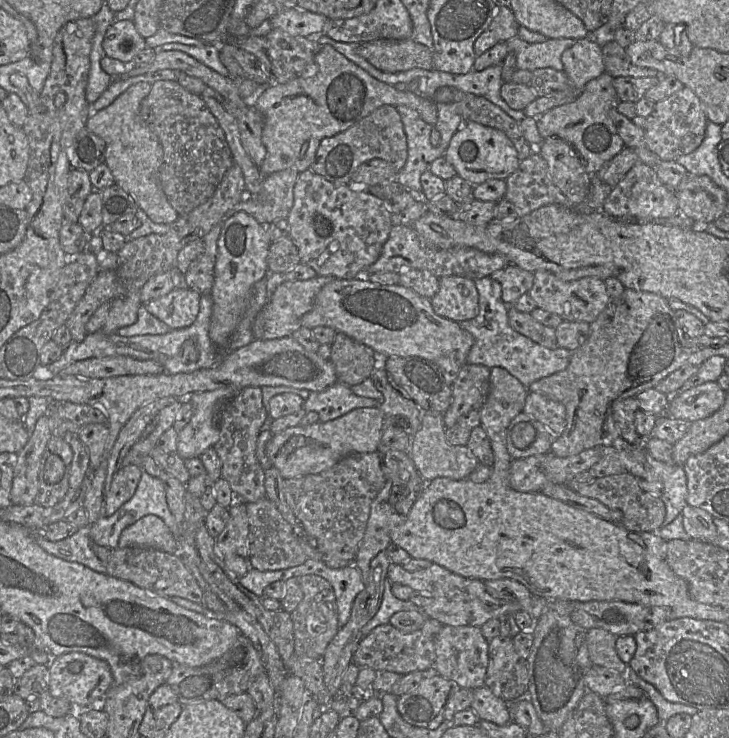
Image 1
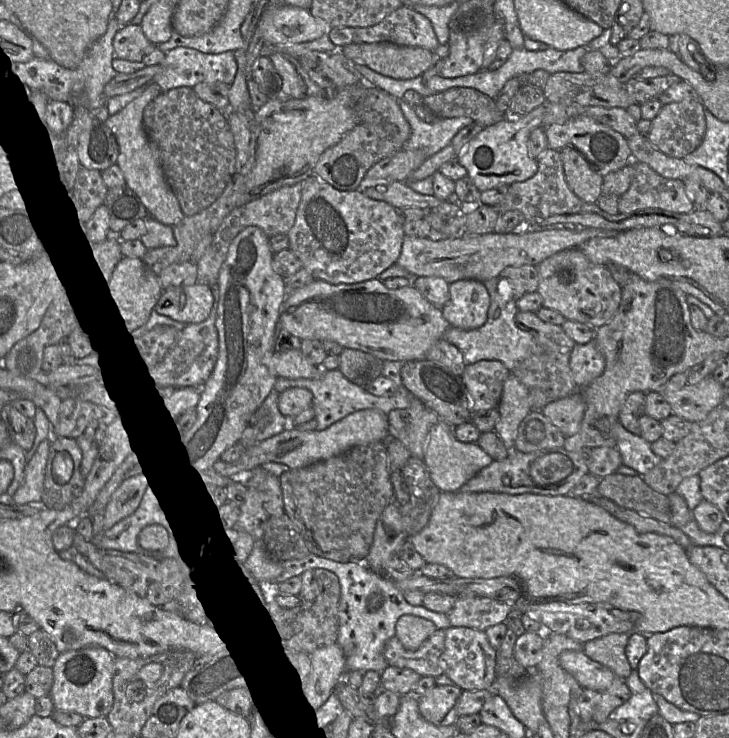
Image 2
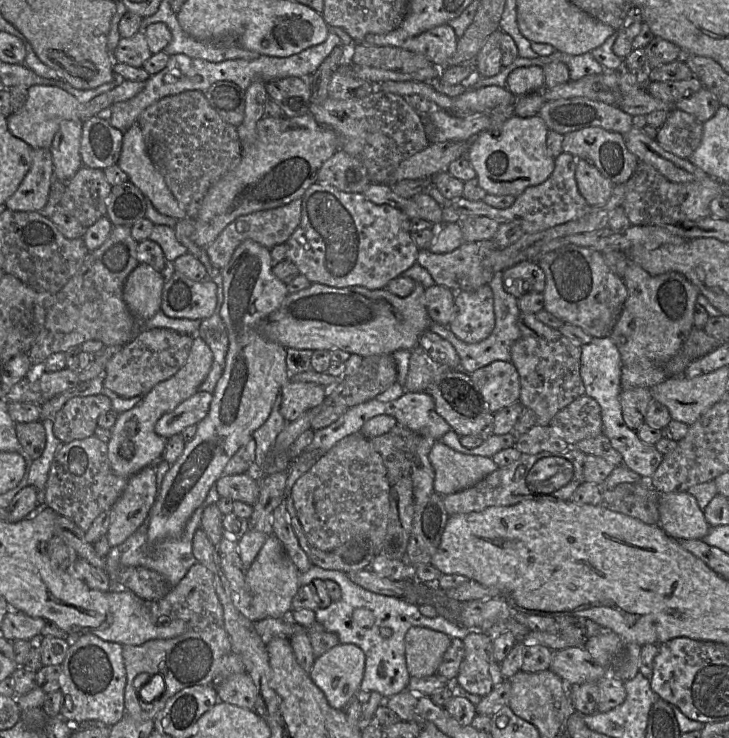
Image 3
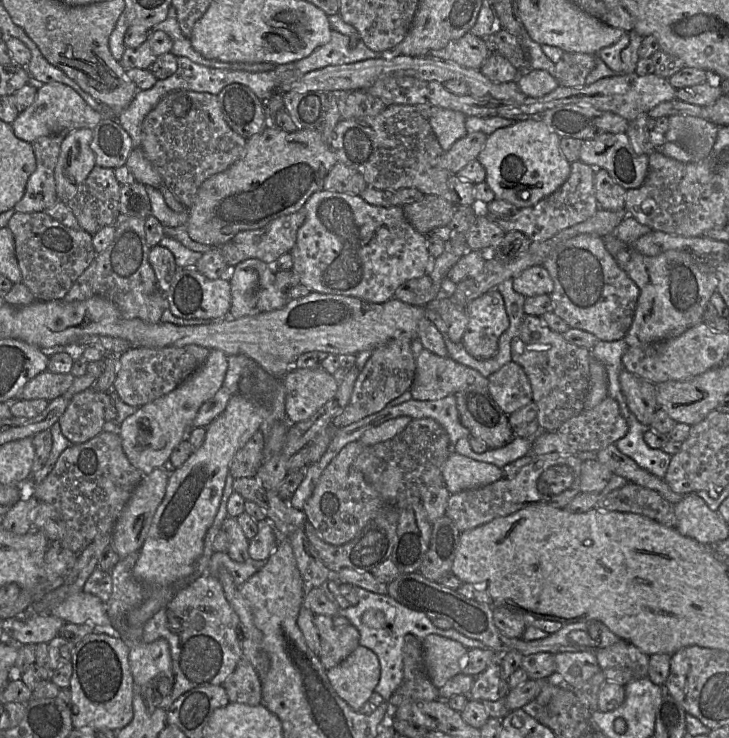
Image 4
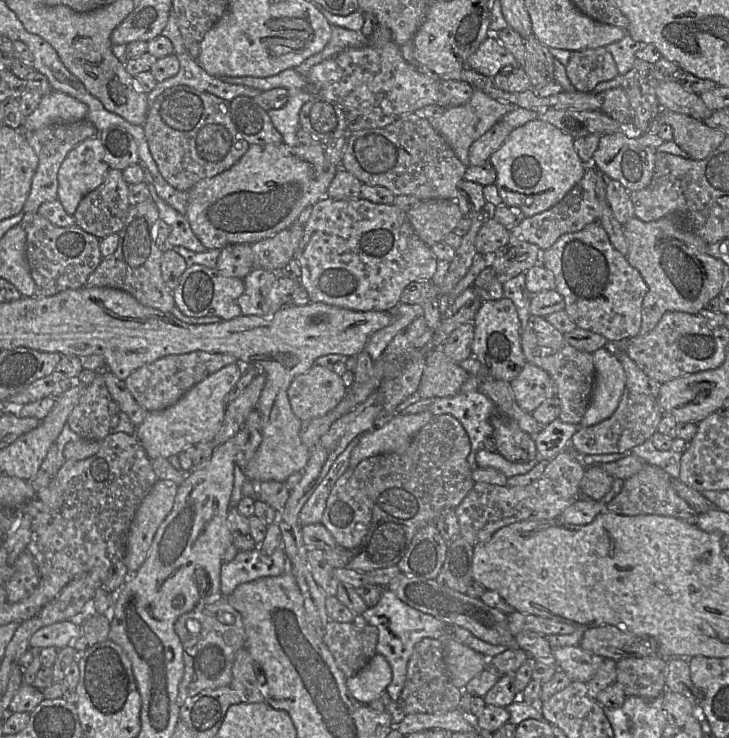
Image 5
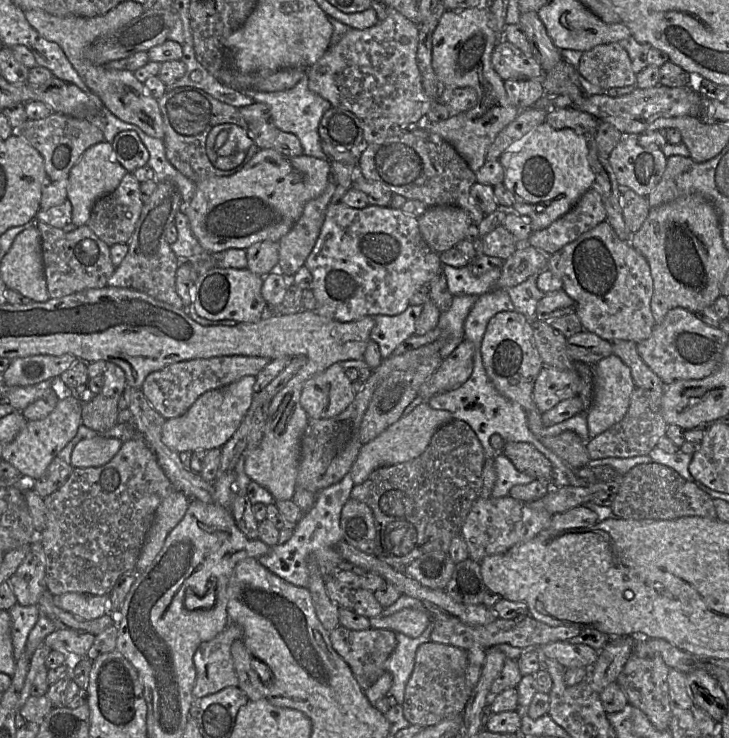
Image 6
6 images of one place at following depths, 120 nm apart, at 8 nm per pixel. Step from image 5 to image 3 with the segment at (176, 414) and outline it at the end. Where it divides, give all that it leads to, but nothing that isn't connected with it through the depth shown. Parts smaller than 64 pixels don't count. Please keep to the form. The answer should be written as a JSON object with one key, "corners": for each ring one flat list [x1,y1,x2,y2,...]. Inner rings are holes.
{"corners":[[193,336,193,344,186,363,180,370,155,385,149,393,132,409,117,416,111,430,111,437,107,442,108,459,113,472,119,476,131,477,163,456,167,438,155,432,155,424,166,413,172,412,178,405,199,391,200,385,208,376,213,363,213,353,205,341]]}

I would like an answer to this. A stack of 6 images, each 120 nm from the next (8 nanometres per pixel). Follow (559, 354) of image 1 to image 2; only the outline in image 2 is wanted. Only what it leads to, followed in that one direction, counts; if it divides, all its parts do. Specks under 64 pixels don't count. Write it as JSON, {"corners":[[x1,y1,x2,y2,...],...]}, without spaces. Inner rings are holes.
{"corners":[[497,276,483,282,491,300,487,321,484,325,473,330,463,330,451,326,444,334,444,338,462,352,466,366,481,360,496,360,503,363,512,372,519,362,532,355,544,353,544,347,529,332,521,330,516,325,515,316,518,312,516,300,512,296,502,297,499,294,498,284,501,280,502,278],[594,338,587,344,576,344,570,356,572,377,579,389,599,377,605,369,605,358]]}

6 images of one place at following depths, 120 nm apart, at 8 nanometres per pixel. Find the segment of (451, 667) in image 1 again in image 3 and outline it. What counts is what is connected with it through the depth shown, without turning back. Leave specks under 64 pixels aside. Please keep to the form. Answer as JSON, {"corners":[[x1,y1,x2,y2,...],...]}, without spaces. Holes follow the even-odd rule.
{"corners":[[470,631,462,640,465,656,455,679,465,691,484,697,505,681,494,658,492,638,482,631]]}

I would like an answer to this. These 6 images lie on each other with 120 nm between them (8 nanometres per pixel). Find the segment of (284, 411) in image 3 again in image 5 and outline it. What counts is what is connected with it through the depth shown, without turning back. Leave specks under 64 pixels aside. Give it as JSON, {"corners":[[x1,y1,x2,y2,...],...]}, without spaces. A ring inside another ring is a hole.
{"corners":[[314,365,293,379,288,397,293,413,305,422,332,411,347,391,341,376,330,368]]}

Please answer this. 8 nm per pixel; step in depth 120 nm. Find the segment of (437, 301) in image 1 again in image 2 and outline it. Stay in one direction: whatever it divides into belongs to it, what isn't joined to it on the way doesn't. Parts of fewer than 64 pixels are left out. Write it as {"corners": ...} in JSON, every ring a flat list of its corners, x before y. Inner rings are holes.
{"corners":[[458,280,449,284,449,294,441,312,452,327,473,330,485,324,491,300,483,282]]}

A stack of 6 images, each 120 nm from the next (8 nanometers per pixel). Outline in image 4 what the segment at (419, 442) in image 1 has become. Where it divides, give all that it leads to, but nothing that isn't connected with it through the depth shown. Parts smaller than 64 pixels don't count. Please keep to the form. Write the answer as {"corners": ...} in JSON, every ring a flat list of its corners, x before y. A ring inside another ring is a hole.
{"corners":[[452,452,442,470,445,487,450,494,479,488,503,477,502,469,484,461]]}

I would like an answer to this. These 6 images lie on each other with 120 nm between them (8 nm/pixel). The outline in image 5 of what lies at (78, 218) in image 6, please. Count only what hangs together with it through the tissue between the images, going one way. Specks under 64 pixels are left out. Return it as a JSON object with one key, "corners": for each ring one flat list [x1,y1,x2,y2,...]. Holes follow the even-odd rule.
{"corners":[[98,136,84,140,68,153,58,171,57,200,69,215,74,215,85,195,103,183,109,169,103,160,103,146]]}

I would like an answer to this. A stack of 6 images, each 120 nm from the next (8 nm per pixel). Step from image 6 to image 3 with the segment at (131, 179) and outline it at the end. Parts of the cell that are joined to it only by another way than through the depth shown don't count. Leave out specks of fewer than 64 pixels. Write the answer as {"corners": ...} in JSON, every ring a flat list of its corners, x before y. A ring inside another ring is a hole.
{"corners":[[82,166,67,182,60,206,88,228,107,216,107,199,111,189,103,170]]}

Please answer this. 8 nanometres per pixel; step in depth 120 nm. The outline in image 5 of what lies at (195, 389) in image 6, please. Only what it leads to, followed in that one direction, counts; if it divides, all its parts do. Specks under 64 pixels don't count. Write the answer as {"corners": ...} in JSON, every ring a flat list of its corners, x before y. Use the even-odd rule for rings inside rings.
{"corners":[[194,351,186,354,167,355,134,370,124,381,135,400,146,410,160,411,174,405,197,383,224,366,237,363,229,353]]}

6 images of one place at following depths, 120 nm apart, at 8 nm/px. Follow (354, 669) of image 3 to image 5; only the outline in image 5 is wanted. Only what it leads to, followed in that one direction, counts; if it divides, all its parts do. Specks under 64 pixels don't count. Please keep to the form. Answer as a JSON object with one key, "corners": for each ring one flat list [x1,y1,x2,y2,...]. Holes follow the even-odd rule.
{"corners":[[376,653,356,675,347,678,346,685,358,702,368,705,378,700,392,679,392,670,387,660]]}

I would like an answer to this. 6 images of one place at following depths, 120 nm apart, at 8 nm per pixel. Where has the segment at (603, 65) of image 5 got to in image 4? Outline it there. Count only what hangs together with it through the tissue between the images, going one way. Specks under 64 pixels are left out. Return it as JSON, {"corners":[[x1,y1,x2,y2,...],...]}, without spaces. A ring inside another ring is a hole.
{"corners":[[565,52,561,59,555,63,554,77,560,86,584,86,586,78,595,64,595,54]]}

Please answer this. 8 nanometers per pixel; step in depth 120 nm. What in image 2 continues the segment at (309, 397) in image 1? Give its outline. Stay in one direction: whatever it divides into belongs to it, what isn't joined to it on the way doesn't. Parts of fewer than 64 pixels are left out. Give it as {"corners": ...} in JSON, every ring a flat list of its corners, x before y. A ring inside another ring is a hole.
{"corners":[[338,369,323,370,321,375,315,379,277,378,273,390,280,394,284,390,293,387,308,389,313,394,311,406,315,412,316,431,326,430,334,423,357,411,375,410,386,415,396,409,405,409,410,405,412,396,404,387,399,387,398,392,390,397,374,396,368,393,365,388,350,382]]}

